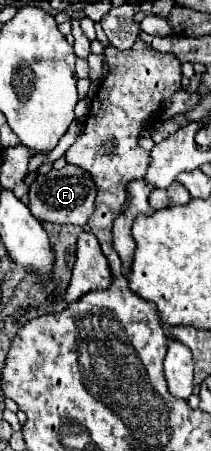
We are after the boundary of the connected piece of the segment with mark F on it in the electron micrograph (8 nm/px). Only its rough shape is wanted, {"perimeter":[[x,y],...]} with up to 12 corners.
{"perimeter":[[77,165],[39,175],[29,209],[39,221],[85,225],[97,187]]}

